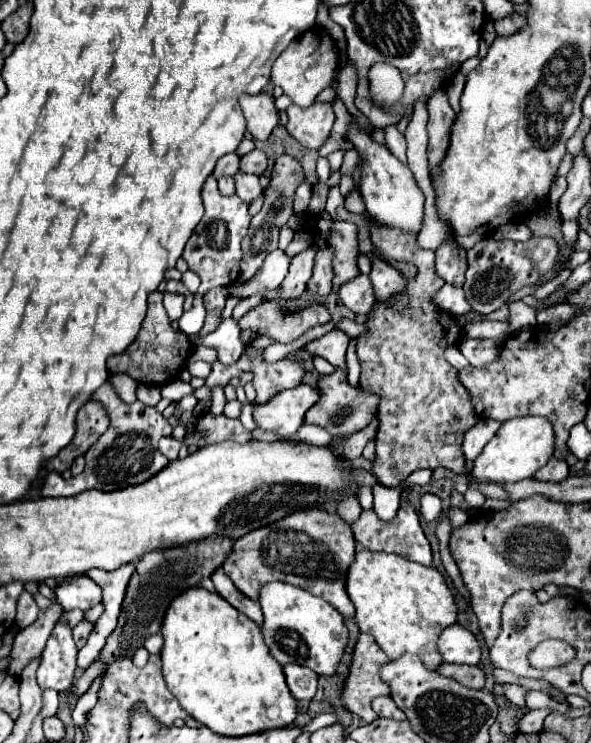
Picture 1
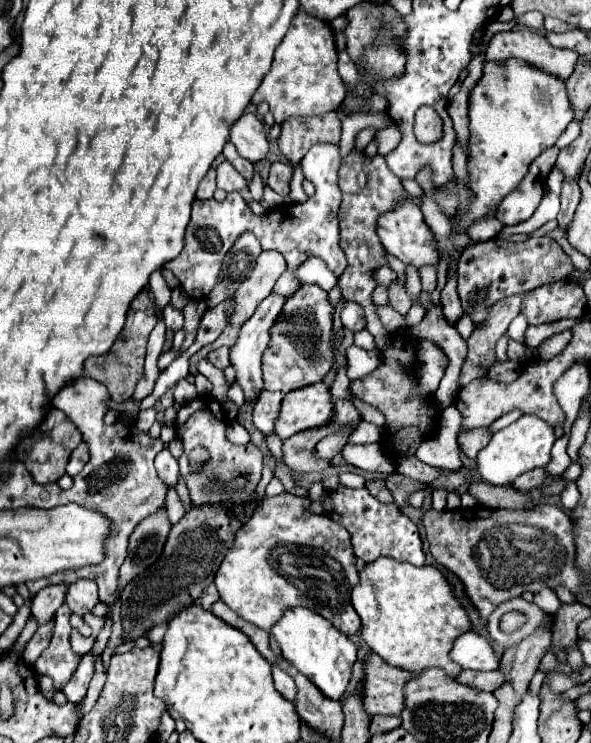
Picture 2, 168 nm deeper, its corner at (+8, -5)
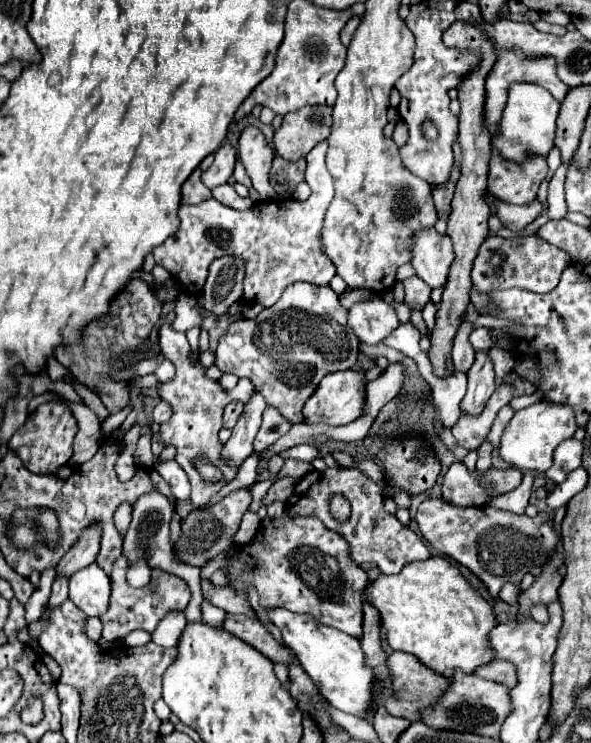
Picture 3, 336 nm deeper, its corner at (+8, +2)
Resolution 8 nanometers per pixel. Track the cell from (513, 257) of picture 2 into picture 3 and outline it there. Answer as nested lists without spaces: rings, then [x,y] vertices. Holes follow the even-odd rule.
[[[489,235],[479,247],[479,253],[473,261],[471,281],[477,293],[493,293],[493,291],[511,289],[511,287],[529,289],[535,293],[547,293],[555,289],[561,273],[565,271],[569,263],[571,263],[571,257],[563,249],[547,243],[545,239],[537,235],[511,237],[511,239]]]

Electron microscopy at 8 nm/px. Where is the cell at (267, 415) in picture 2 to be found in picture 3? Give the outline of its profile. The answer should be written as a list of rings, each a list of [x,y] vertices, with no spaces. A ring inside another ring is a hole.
[[[267,407],[263,411],[263,423],[261,429],[255,437],[255,451],[261,453],[265,451],[269,445],[273,445],[279,437],[283,437],[289,429],[293,427],[293,423],[285,421],[285,417],[281,417],[281,413],[277,413],[277,409]]]

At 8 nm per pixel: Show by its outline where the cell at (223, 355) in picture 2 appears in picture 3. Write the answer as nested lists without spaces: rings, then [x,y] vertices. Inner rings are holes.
[[[293,283],[285,289],[281,299],[273,305],[263,309],[257,319],[235,319],[227,333],[219,339],[217,351],[215,351],[215,365],[223,373],[233,373],[237,377],[249,377],[255,387],[263,393],[267,405],[273,405],[285,415],[289,421],[299,423],[301,421],[301,409],[303,403],[311,397],[313,389],[319,385],[319,381],[333,371],[351,369],[357,361],[359,341],[353,329],[347,325],[347,309],[341,307],[339,295],[331,287],[317,287],[317,285],[305,285],[305,283]]]

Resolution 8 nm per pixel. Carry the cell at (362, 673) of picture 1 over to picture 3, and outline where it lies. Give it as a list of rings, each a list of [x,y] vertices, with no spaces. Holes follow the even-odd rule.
[[[391,653],[387,659],[387,667],[389,667],[389,675],[391,675],[391,687],[393,687],[393,697],[389,697],[383,705],[387,707],[387,711],[391,715],[397,717],[405,717],[409,721],[417,721],[417,711],[429,703],[433,703],[437,699],[439,693],[443,693],[449,685],[447,677],[441,677],[437,673],[433,673],[429,667],[425,667],[423,663],[419,663],[417,657],[409,655],[409,653]]]

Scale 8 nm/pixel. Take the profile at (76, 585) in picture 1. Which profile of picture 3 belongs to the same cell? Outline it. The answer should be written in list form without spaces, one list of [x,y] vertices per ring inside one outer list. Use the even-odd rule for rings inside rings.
[[[89,565],[69,579],[69,599],[89,617],[105,613],[111,597],[111,581],[99,565]]]

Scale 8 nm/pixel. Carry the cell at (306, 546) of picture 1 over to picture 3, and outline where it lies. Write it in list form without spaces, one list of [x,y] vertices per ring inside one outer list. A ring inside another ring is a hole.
[[[267,515],[249,543],[231,547],[227,561],[225,575],[229,587],[245,595],[249,593],[247,587],[253,587],[261,607],[311,613],[321,623],[333,625],[351,637],[363,635],[361,591],[369,583],[367,573],[349,557],[349,543],[345,537],[325,529],[315,517],[293,517],[293,521],[289,521],[287,517],[271,519]]]

